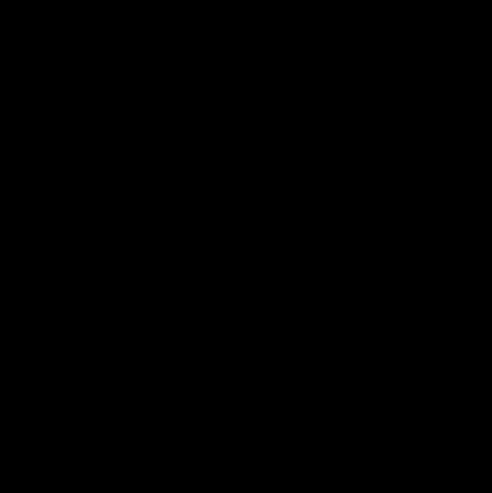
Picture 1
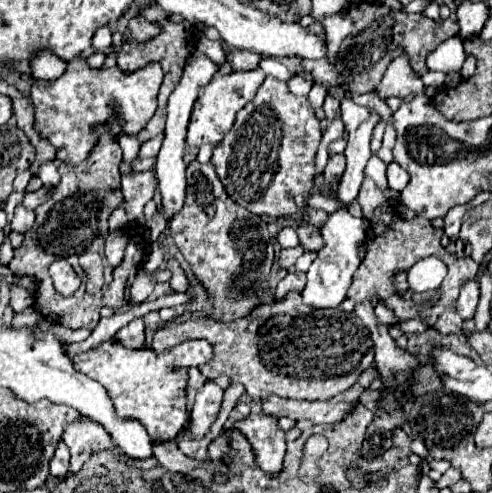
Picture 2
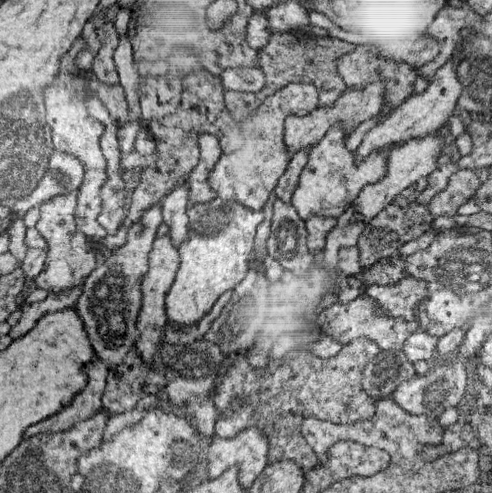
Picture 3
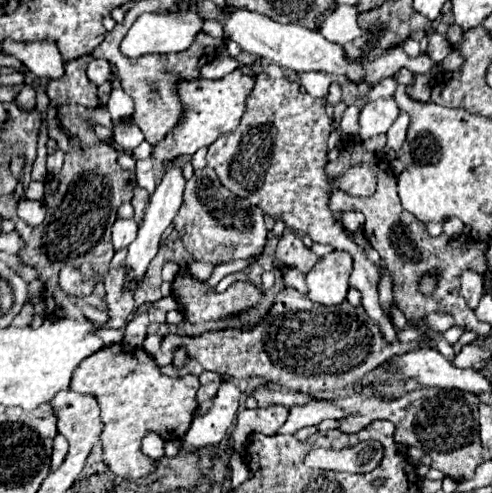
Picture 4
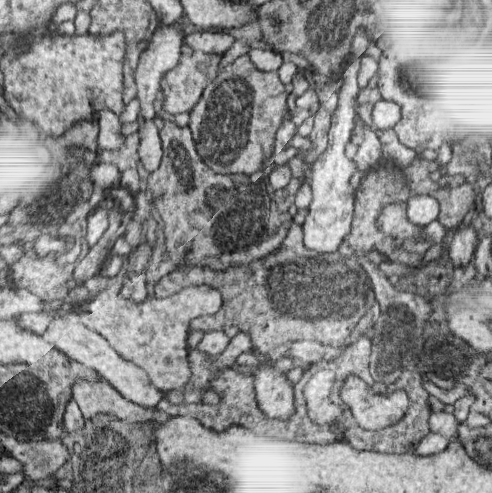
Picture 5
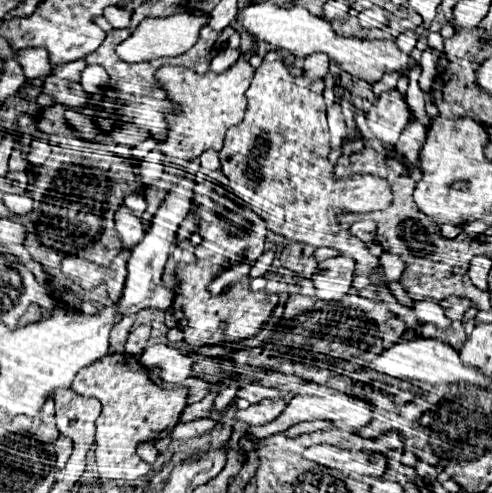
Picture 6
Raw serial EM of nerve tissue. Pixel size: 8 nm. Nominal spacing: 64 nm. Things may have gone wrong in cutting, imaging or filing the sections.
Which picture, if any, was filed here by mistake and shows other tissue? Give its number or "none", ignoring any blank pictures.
3

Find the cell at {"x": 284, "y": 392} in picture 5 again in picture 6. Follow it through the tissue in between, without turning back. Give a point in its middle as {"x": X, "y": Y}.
{"x": 258, "y": 414}

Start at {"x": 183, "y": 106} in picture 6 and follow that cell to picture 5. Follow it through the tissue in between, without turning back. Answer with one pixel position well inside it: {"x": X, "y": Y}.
{"x": 182, "y": 88}

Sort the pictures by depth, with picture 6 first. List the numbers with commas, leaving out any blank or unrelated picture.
6, 4, 2, 5

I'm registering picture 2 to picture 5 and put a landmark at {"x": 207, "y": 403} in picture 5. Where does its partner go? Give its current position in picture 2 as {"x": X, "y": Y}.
{"x": 202, "y": 457}

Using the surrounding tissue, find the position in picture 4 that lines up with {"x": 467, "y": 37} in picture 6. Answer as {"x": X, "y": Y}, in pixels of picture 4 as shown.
{"x": 475, "y": 33}

